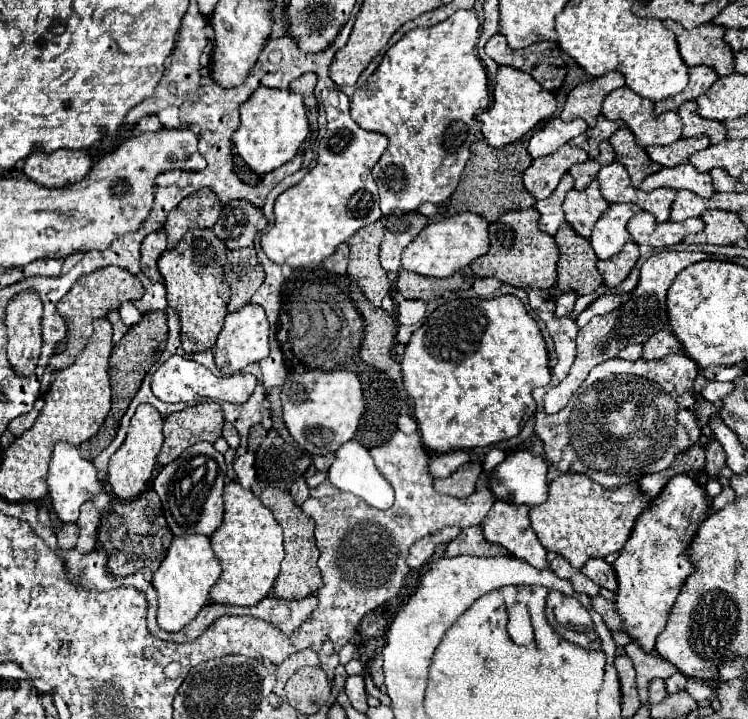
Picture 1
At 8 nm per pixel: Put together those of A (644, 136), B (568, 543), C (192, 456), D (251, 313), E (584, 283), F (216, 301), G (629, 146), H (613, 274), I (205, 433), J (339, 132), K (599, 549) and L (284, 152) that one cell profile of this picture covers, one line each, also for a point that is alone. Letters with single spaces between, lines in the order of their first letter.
A
B K
C
D
E
F
G
H
I
J
L

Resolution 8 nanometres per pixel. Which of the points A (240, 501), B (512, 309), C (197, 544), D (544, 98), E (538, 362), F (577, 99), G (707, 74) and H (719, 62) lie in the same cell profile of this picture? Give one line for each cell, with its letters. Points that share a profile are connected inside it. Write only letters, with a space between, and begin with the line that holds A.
A
B E
C
D
F
G
H

